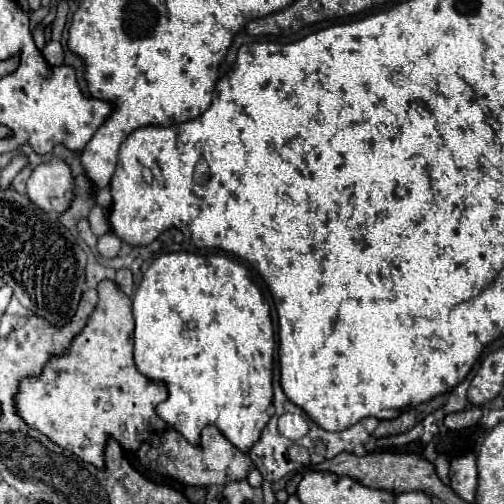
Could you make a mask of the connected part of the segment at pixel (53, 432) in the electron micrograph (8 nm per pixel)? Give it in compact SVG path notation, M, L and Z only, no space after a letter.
M103 280L97 286L99 302L95 312L89 316L85 330L73 340L71 352L65 356L53 356L45 366L39 378L29 378L23 382L17 394L17 408L21 418L35 430L49 436L57 446L69 448L81 460L103 466L103 446L105 438L113 436L125 450L133 450L139 462L145 466L161 466L161 474L167 474L179 480L185 486L209 486L209 484L229 484L247 476L251 468L249 456L237 450L225 436L215 428L207 426L201 434L201 444L189 444L181 434L169 428L155 412L157 404L167 398L167 388L161 382L153 382L143 376L133 362L133 316L131 316L131 298L125 296L115 282Z

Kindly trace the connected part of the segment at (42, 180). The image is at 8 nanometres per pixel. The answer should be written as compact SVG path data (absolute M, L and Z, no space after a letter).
M63 158L39 164L27 180L27 196L47 212L63 214L73 200L73 174Z

